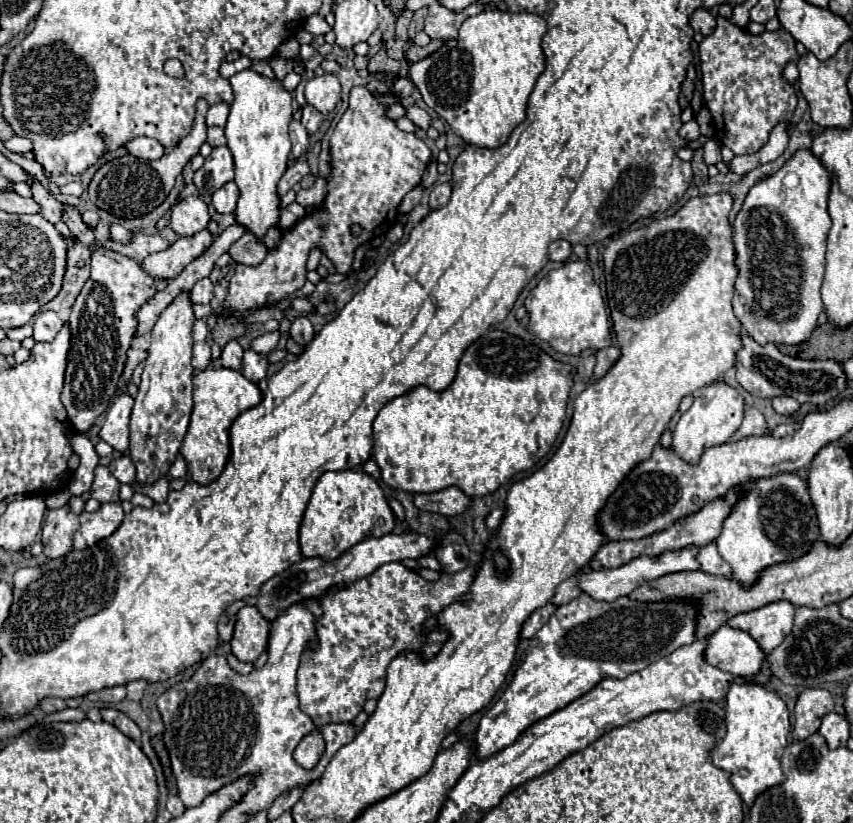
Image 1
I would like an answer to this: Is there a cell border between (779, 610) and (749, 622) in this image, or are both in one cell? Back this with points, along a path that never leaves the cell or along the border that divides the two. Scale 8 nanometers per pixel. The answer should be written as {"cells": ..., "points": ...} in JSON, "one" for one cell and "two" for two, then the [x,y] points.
{"cells":"one","points":[[750,619]]}

